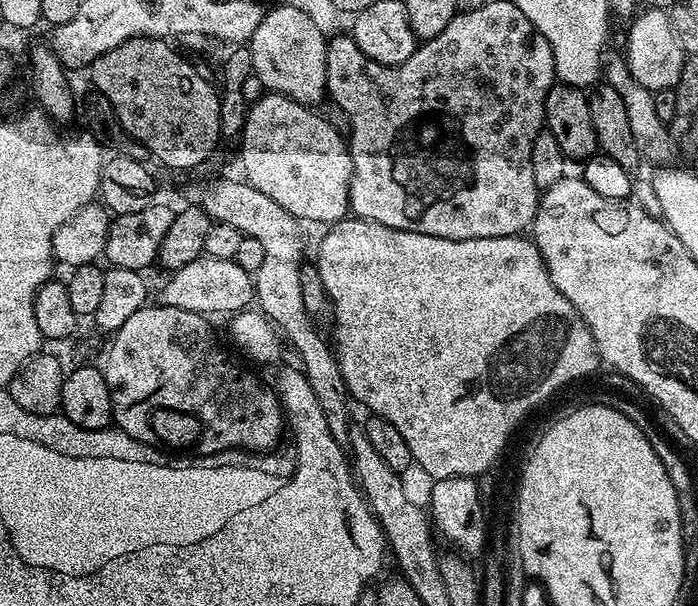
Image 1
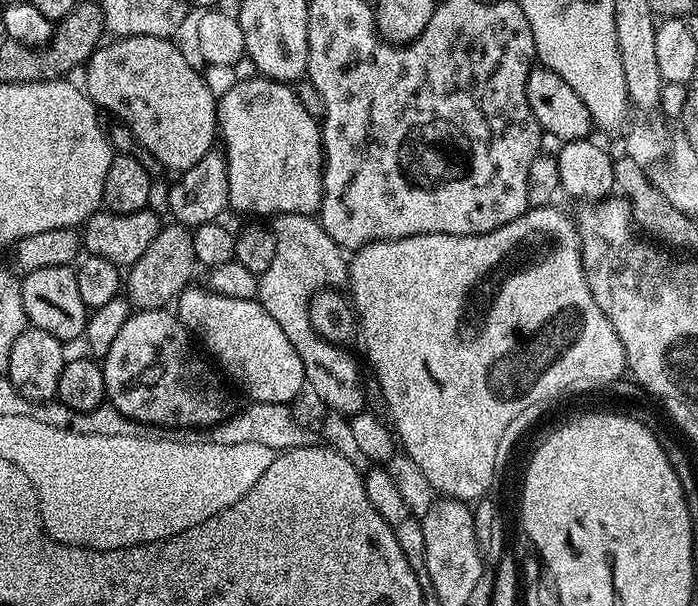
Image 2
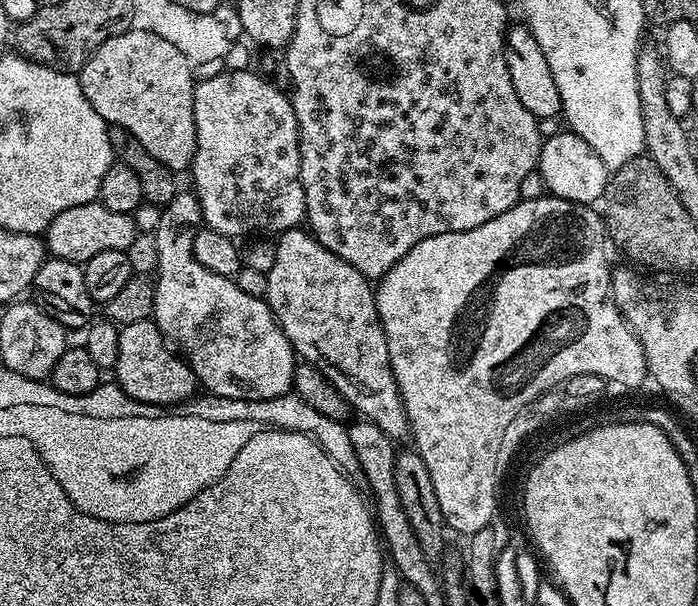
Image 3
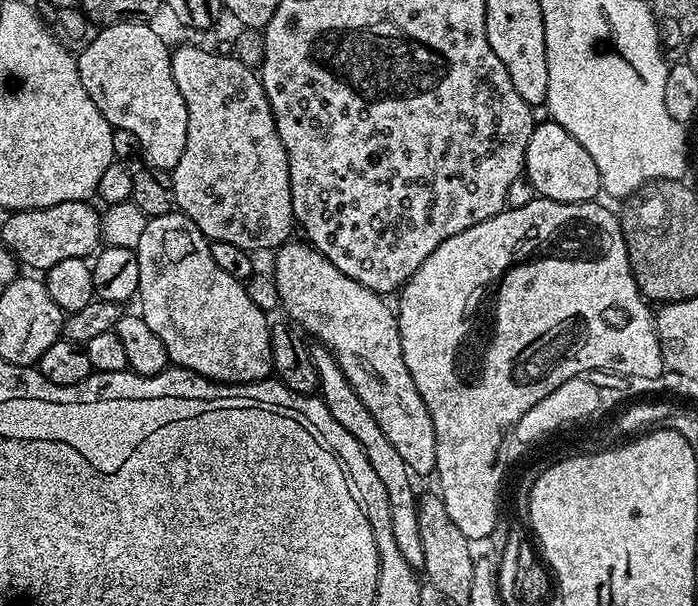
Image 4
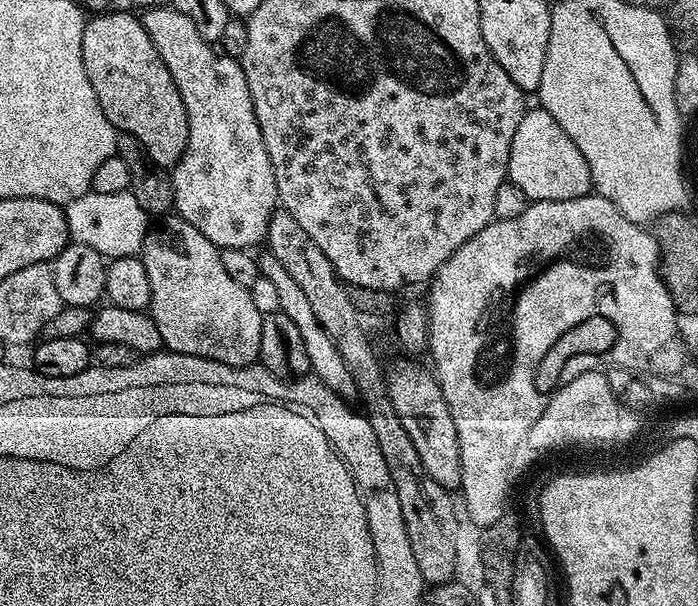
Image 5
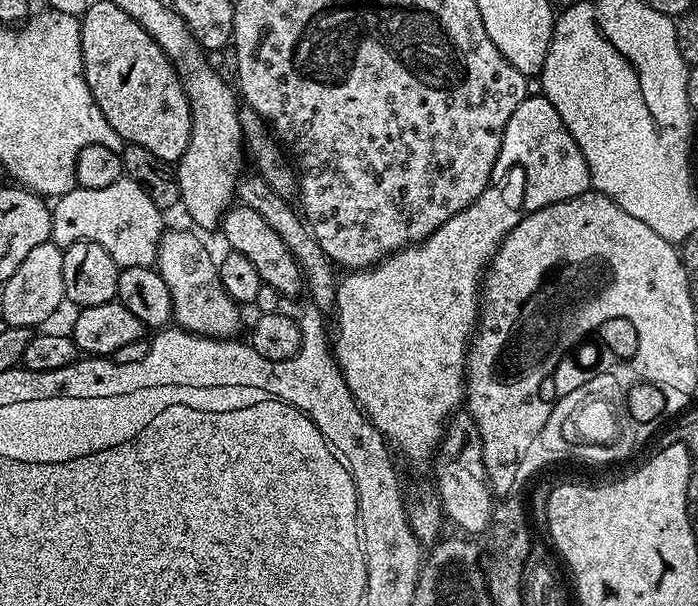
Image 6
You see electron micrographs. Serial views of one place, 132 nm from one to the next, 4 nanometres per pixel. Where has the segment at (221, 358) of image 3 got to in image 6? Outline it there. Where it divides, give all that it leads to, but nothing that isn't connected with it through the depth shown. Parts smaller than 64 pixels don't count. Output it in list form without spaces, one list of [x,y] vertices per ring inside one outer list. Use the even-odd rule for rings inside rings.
[[[165,231],[157,246],[154,267],[172,299],[172,320],[186,332],[213,336],[216,340],[235,337],[240,328],[241,305],[226,294],[220,281],[217,261],[208,248],[192,232]]]

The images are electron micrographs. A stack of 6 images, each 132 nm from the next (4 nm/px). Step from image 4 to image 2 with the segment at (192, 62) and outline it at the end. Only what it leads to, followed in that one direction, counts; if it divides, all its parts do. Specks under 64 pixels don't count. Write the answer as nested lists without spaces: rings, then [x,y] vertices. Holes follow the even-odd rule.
[[[253,78],[251,80],[237,80],[230,83],[228,89],[219,93],[216,101],[216,123],[218,125],[218,136],[226,149],[229,168],[229,200],[228,208],[236,212],[253,212],[253,217],[271,217],[273,214],[302,214],[310,216],[320,211],[322,194],[324,193],[324,140],[320,137],[321,125],[308,113],[308,108],[291,92],[287,83],[267,78]]]

